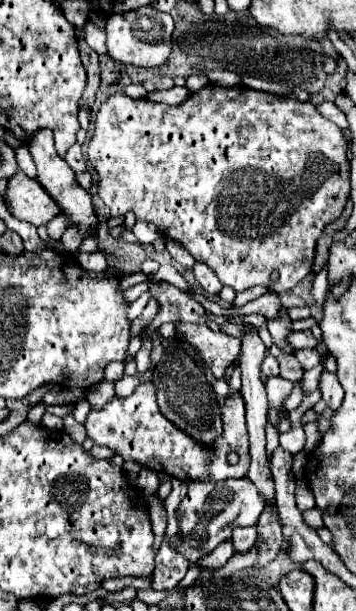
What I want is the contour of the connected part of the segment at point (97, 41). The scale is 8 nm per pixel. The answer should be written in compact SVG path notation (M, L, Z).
M87 21L87 27L85 27L85 39L87 39L87 45L91 45L101 57L107 55L107 49L105 49L105 31L95 27L91 21Z

